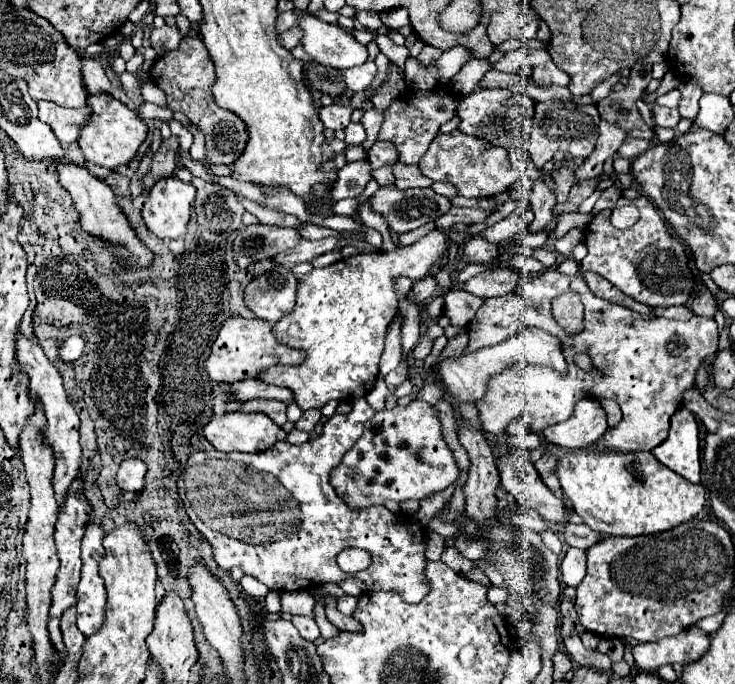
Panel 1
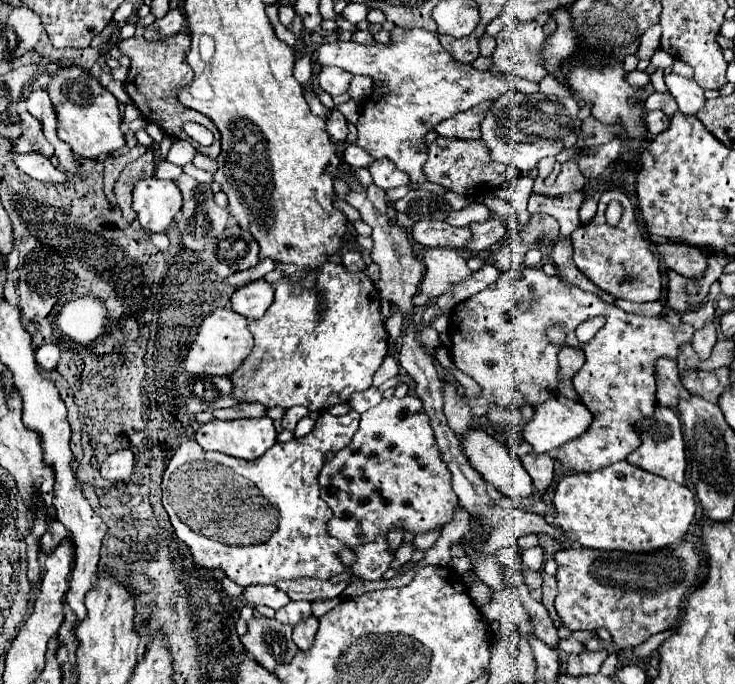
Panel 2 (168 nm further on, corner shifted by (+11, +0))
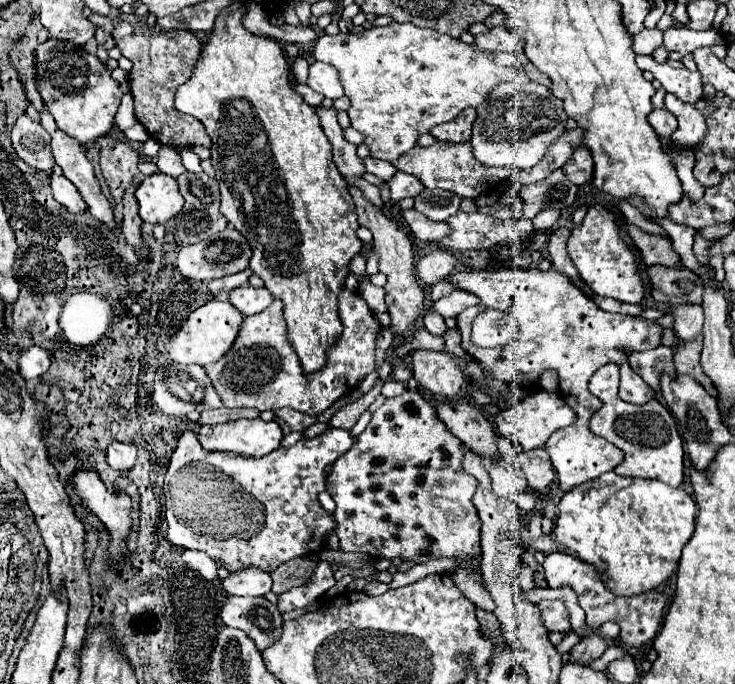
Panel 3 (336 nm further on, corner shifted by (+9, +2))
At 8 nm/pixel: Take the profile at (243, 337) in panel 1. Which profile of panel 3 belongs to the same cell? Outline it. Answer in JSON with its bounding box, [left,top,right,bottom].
[168,299,242,365]

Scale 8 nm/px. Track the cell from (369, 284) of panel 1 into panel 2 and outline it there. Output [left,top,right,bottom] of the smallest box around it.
[228,263,388,411]

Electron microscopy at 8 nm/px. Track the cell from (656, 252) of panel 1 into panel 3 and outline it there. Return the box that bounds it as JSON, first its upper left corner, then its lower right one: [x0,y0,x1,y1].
[568,205,644,303]

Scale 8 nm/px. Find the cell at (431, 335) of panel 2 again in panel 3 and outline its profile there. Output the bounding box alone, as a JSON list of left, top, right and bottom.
[424,311,446,335]

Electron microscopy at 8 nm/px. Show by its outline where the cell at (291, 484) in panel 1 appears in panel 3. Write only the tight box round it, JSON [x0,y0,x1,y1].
[164,429,354,573]

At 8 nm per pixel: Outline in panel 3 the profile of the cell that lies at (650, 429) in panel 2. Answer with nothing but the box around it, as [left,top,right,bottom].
[588,363,684,487]

